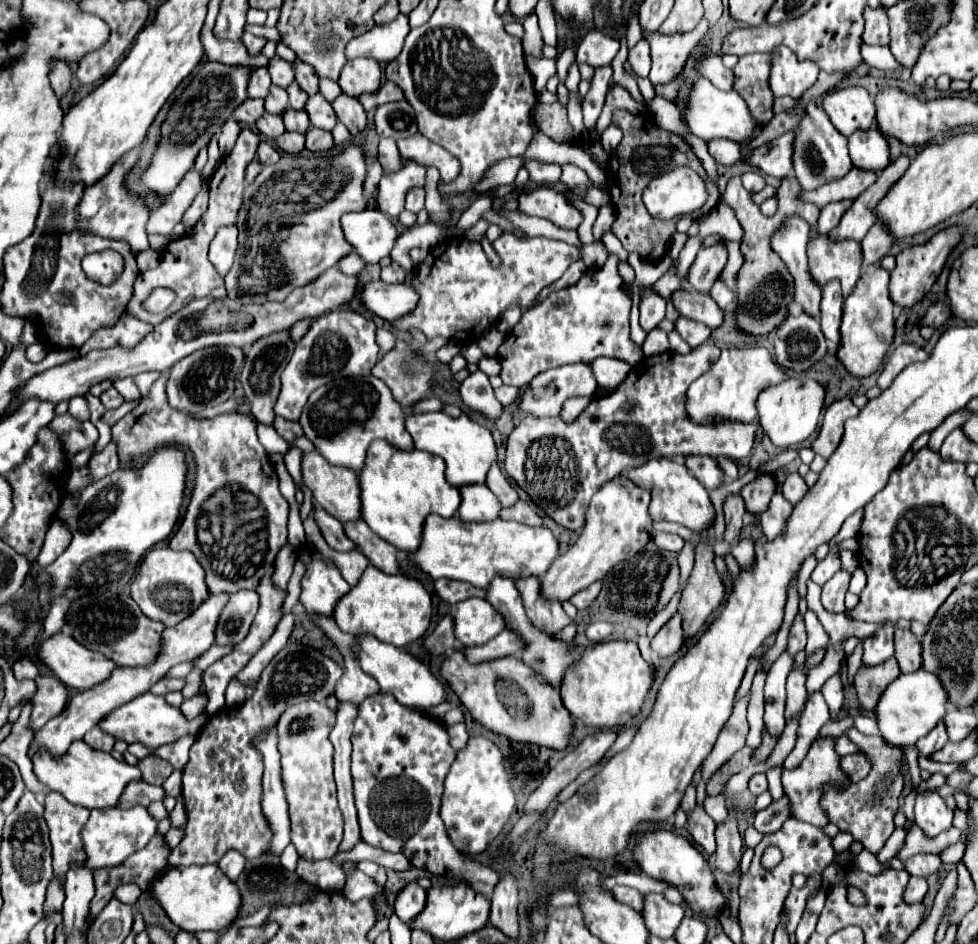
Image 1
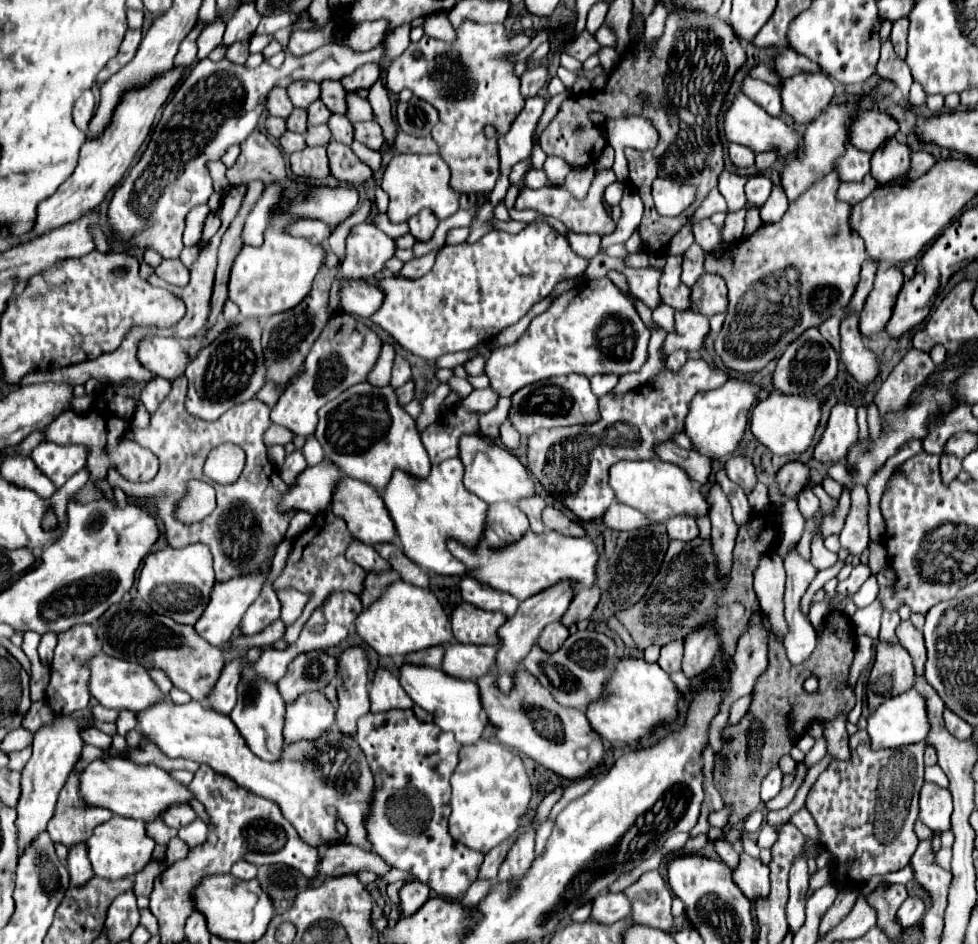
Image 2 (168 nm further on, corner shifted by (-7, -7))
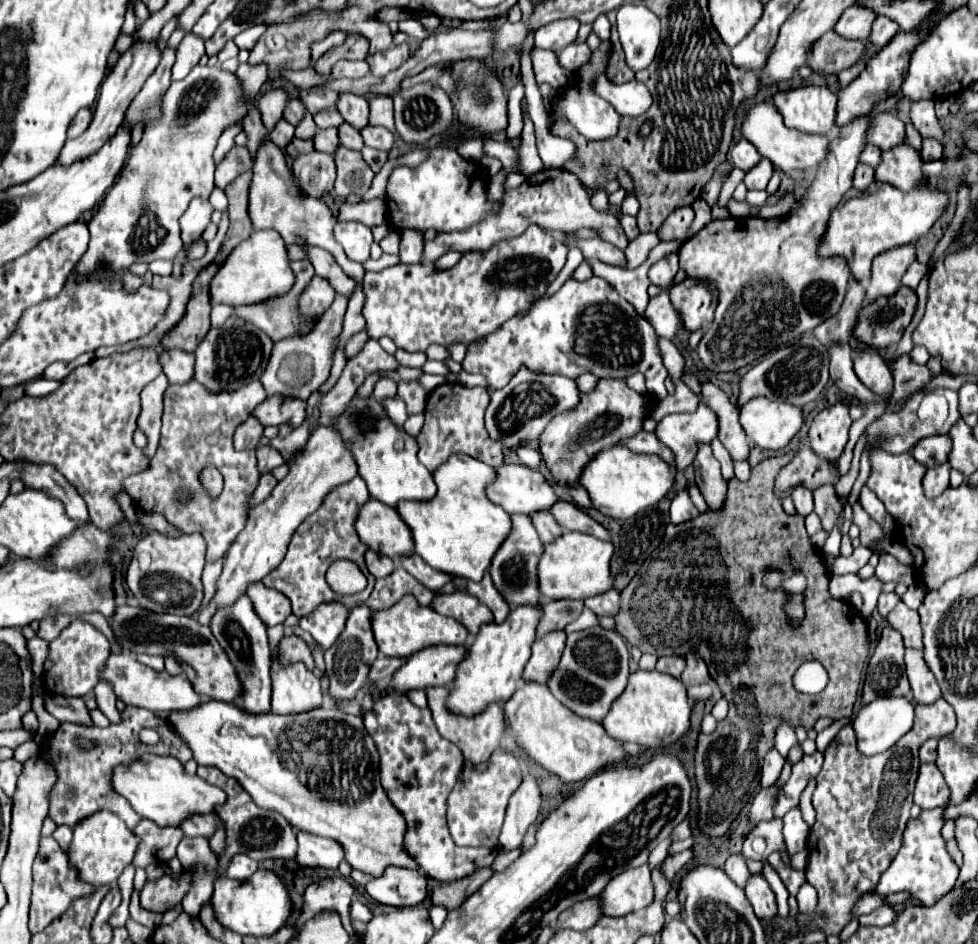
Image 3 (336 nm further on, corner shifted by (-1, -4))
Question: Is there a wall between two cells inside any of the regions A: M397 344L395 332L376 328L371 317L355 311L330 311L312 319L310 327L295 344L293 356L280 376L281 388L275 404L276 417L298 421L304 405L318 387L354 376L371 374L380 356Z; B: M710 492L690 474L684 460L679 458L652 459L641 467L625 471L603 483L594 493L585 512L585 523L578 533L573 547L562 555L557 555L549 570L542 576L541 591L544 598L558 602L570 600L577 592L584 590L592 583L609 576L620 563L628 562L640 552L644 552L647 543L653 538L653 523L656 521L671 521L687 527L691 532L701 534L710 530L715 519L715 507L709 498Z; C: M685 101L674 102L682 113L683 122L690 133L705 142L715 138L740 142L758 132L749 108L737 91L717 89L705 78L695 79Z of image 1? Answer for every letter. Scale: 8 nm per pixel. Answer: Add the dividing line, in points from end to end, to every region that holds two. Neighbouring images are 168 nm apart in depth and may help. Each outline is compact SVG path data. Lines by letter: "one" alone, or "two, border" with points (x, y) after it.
A: two, border (376, 328), (375, 339), (380, 355)
B: two, border (625, 473), (628, 478), (638, 485), (651, 491), (648, 512), (654, 521)
C: one

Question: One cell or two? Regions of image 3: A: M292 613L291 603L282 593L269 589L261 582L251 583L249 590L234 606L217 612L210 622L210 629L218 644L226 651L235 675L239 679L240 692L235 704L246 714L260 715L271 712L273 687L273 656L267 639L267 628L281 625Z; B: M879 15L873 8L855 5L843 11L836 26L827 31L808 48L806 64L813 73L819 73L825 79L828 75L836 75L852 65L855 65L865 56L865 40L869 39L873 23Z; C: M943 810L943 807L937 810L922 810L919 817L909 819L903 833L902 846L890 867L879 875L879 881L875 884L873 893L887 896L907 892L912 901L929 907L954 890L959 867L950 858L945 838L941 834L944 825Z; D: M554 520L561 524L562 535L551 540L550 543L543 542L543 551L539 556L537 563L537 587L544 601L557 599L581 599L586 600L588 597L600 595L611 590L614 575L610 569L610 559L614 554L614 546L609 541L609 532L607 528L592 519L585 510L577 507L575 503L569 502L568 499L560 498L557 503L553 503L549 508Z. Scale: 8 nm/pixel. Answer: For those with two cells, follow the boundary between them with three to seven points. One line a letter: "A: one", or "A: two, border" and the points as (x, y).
A: two, border (245, 593), (249, 598), (254, 613), (267, 627)
B: two, border (833, 30), (843, 37), (858, 39), (864, 42)
C: one
D: two, border (563, 531), (586, 532), (600, 539), (608, 540)

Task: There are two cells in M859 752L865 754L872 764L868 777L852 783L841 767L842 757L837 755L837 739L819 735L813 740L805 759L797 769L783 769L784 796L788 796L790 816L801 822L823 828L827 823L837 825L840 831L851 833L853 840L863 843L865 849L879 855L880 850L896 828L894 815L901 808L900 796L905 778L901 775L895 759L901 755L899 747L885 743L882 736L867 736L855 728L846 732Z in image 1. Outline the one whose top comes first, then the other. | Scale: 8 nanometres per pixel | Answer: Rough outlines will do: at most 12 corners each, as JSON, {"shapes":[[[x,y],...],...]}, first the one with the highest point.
{"shapes":[[[846,732],[872,764],[825,790],[829,822],[879,855],[896,828],[905,778],[899,747]],[[835,737],[813,740],[797,769],[783,769],[790,816],[823,828],[825,790],[852,786]]]}

